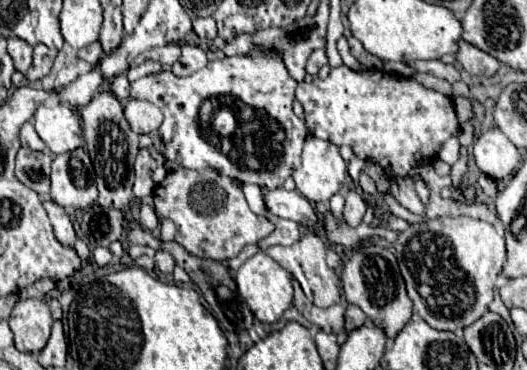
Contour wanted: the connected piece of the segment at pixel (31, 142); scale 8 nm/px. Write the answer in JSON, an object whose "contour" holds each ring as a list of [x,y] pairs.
{"contour":[[[25,122],[23,126],[21,126],[21,130],[19,130],[19,140],[21,140],[21,146],[25,148],[31,148],[31,150],[45,150],[45,144],[43,144],[43,140],[37,136],[37,132],[35,132],[35,128],[33,128],[33,124],[31,122]]]}

